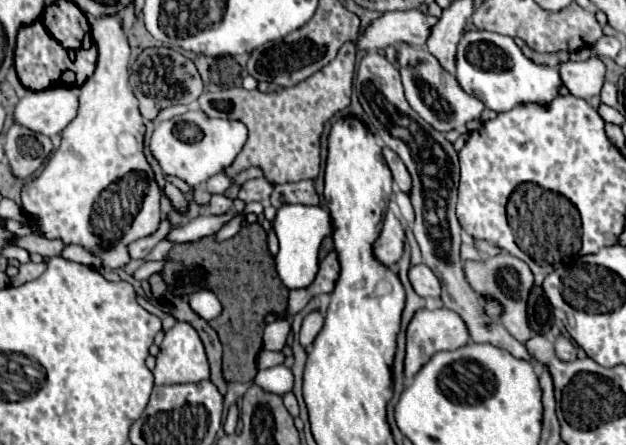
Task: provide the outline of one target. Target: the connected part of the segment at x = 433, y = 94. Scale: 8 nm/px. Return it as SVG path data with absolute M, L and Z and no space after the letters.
M398 44L396 48L398 48L398 70L402 74L406 100L432 128L446 134L450 130L464 128L470 120L480 118L484 104L478 102L478 98L466 94L458 86L458 80L452 74L446 74L430 52L414 50L412 46L406 44Z

